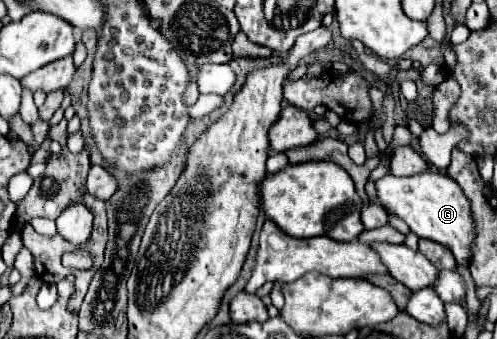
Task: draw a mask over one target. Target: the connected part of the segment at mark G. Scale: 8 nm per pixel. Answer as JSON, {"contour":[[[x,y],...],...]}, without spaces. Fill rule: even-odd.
{"contour":[[[427,169],[411,177],[397,177],[387,173],[383,179],[375,183],[375,187],[377,187],[379,203],[391,215],[403,219],[417,237],[431,239],[449,247],[459,265],[469,265],[469,257],[471,257],[469,247],[475,237],[471,223],[471,209],[461,187],[451,177],[433,169]]]}

